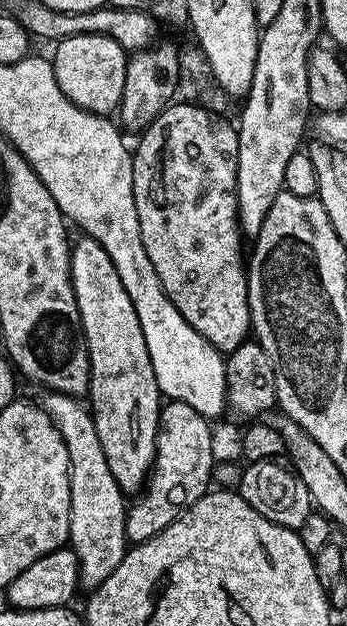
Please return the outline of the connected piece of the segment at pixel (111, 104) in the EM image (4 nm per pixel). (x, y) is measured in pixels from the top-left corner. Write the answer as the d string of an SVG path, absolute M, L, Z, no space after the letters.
M75 35L62 41L56 42L57 49L51 54L55 79L59 83L59 91L71 99L81 109L89 113L100 113L102 115L113 115L118 112L123 99L123 83L127 79L127 54L115 39L107 39L107 35Z

